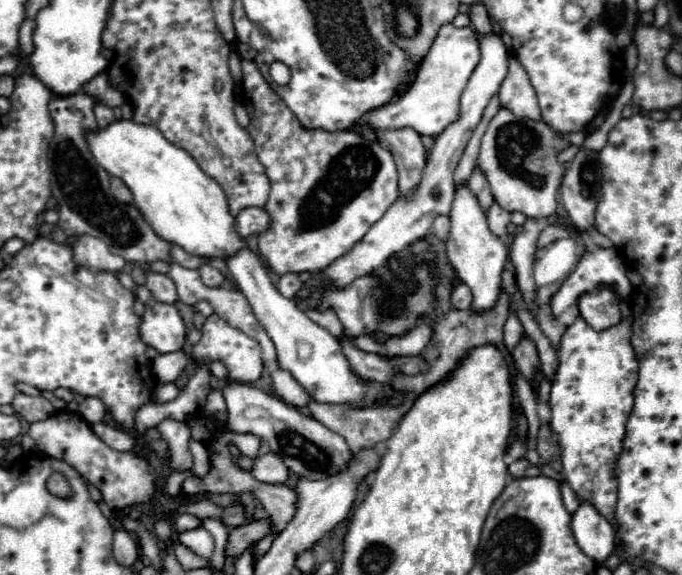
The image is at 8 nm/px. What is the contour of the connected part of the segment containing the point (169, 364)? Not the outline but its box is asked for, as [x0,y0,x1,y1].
[151,351,189,383]

